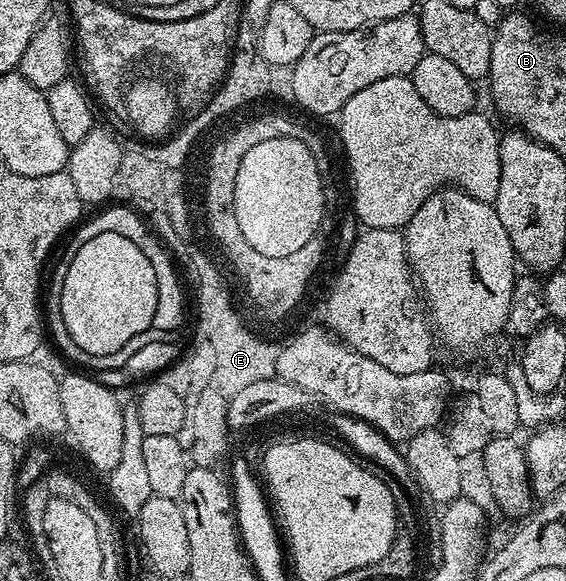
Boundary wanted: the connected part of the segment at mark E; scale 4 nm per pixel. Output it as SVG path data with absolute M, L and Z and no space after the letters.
M171 185L170 190L164 190L168 195L168 202L166 205L166 215L168 214L168 222L160 222L157 224L155 231L159 234L163 245L166 246L167 251L171 257L177 262L181 268L183 277L194 286L196 294L196 324L194 326L194 334L190 342L190 346L185 347L184 355L179 357L173 366L169 369L163 370L161 374L157 375L157 385L171 390L184 405L189 407L196 398L198 398L204 391L216 390L221 396L224 396L226 401L232 397L236 397L240 392L253 385L259 383L260 380L272 378L277 375L279 352L281 345L274 342L266 342L260 340L256 335L252 334L247 326L244 324L241 316L234 308L232 296L228 290L228 286L221 274L218 273L217 266L204 254L203 250L194 243L194 230L192 228L192 220L188 217L188 208L184 200L183 194L180 192L178 185Z

